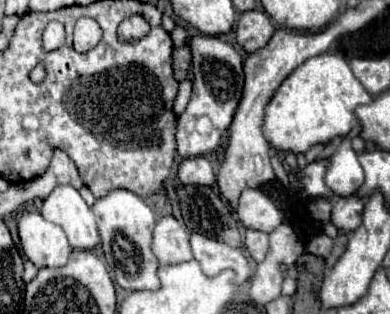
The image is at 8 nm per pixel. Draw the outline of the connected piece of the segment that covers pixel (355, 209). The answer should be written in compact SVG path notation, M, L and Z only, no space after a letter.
M355 196L335 198L333 212L331 212L331 222L337 228L343 228L343 230L351 232L351 230L359 228L361 216L363 216L363 200L355 198Z

